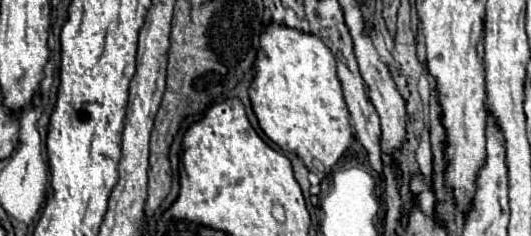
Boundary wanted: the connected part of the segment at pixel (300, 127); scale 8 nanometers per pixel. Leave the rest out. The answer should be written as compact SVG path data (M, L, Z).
M269 22L261 32L263 50L253 64L249 98L261 130L285 152L297 154L307 170L319 178L329 176L337 160L353 142L347 104L337 78L333 52L317 38L279 22Z

